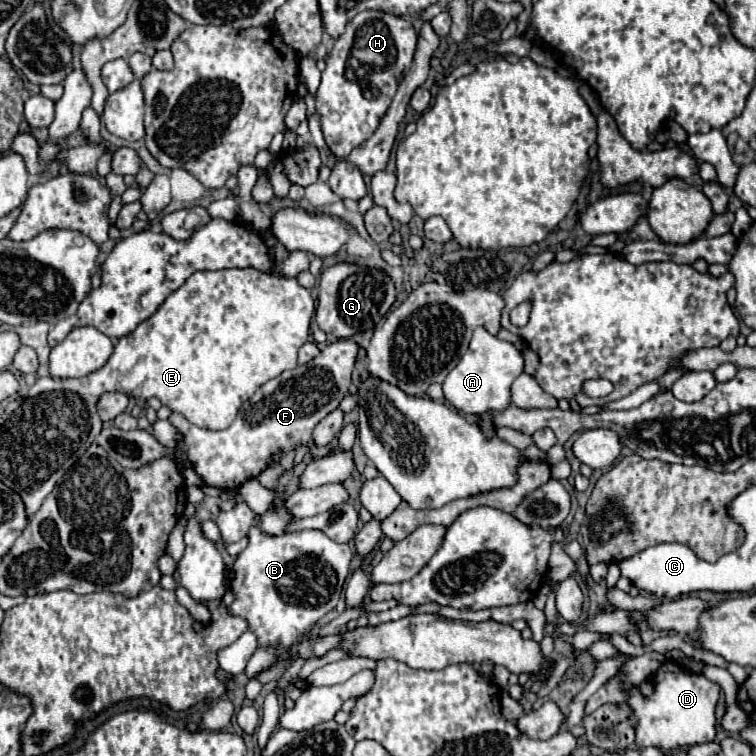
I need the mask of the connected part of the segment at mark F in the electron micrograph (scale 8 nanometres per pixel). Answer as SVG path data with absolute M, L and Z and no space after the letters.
M339 339L335 343L329 343L307 365L285 371L259 387L257 393L239 409L235 423L225 431L201 429L185 421L185 417L181 417L179 413L171 413L171 425L183 435L185 459L191 461L195 473L203 479L205 485L217 489L237 489L247 479L259 477L259 473L269 467L271 457L277 451L287 453L291 449L299 449L311 439L315 425L339 407L351 383L355 357L355 341Z

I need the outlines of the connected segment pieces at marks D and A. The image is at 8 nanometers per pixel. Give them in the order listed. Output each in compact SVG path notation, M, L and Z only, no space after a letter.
M665 661L655 673L653 673L655 693L645 699L637 689L633 689L631 699L627 705L635 711L637 719L637 745L643 747L663 747L665 751L687 747L687 745L699 745L709 743L715 737L717 717L715 717L715 705L719 699L719 685L705 679L703 675L685 671L673 661Z
M477 327L473 331L473 339L469 343L467 353L459 359L459 363L449 371L443 381L445 399L457 411L469 415L483 415L491 409L507 409L511 405L511 383L523 373L523 357L521 353L507 341L497 339L487 329Z

